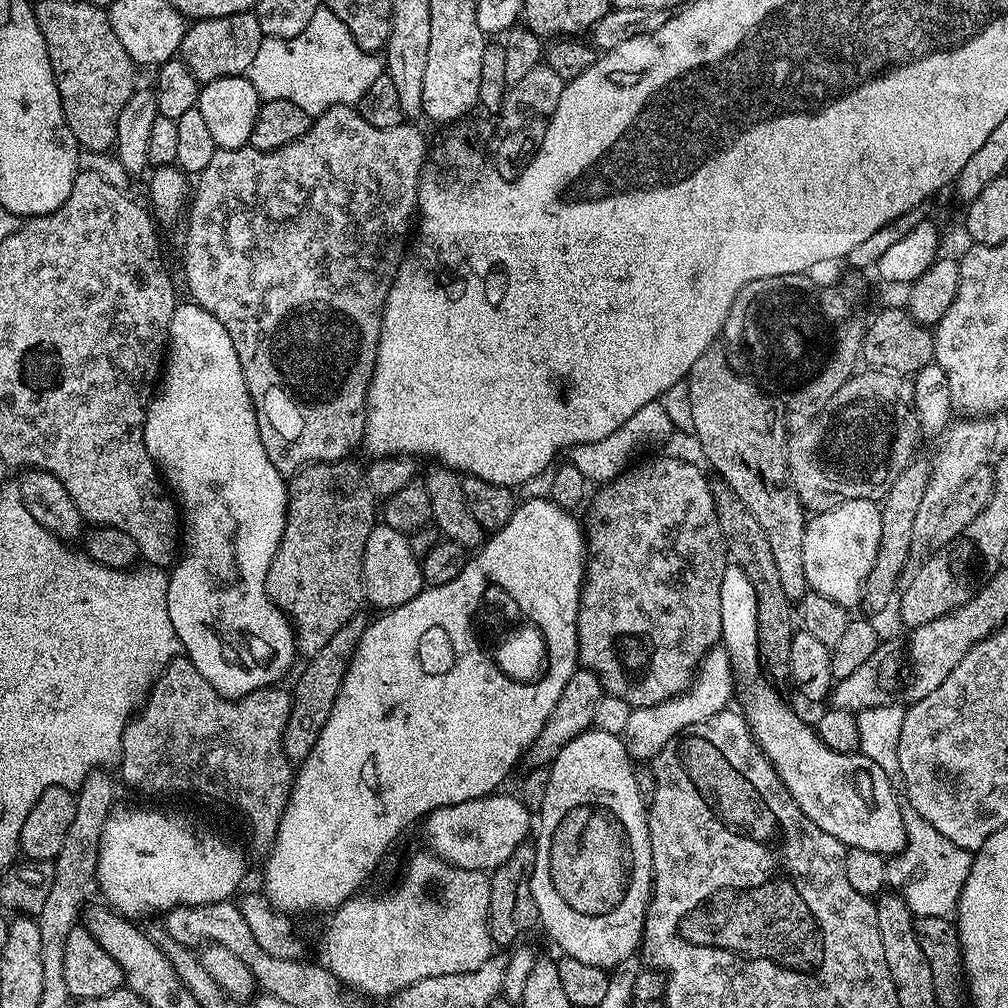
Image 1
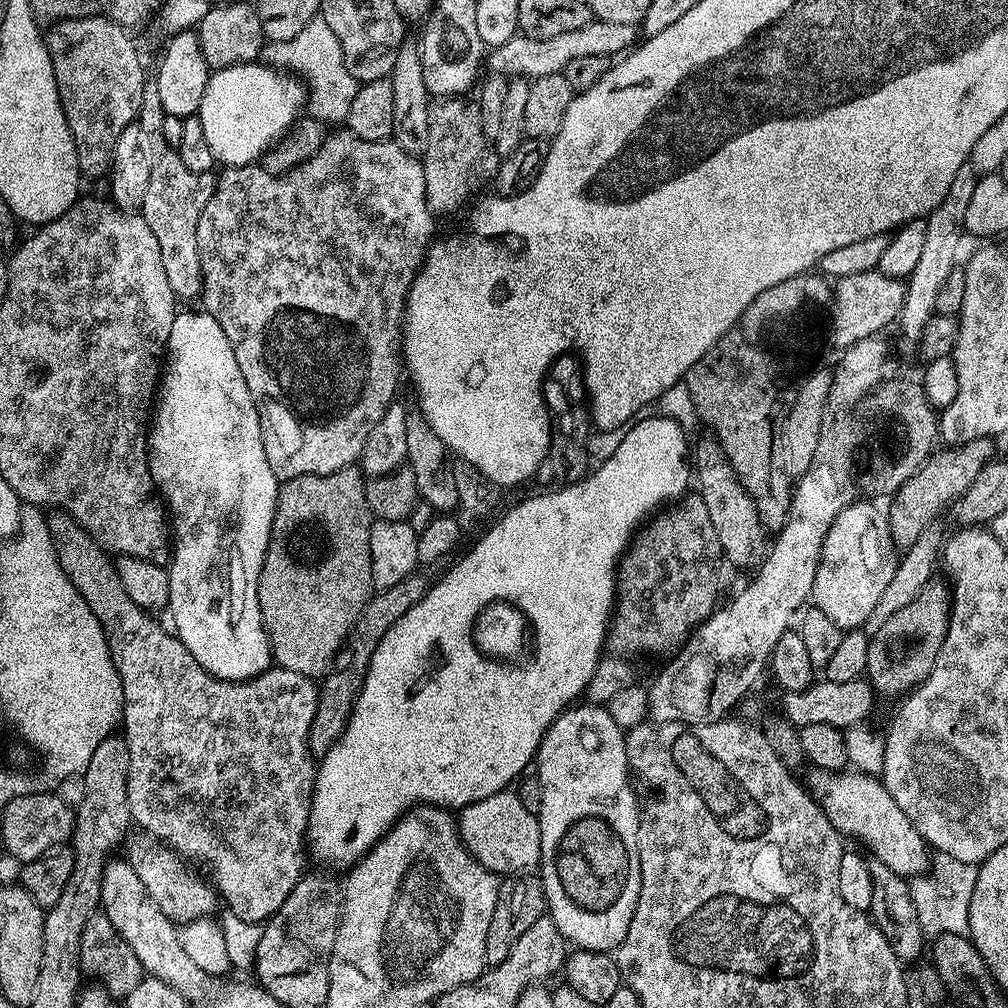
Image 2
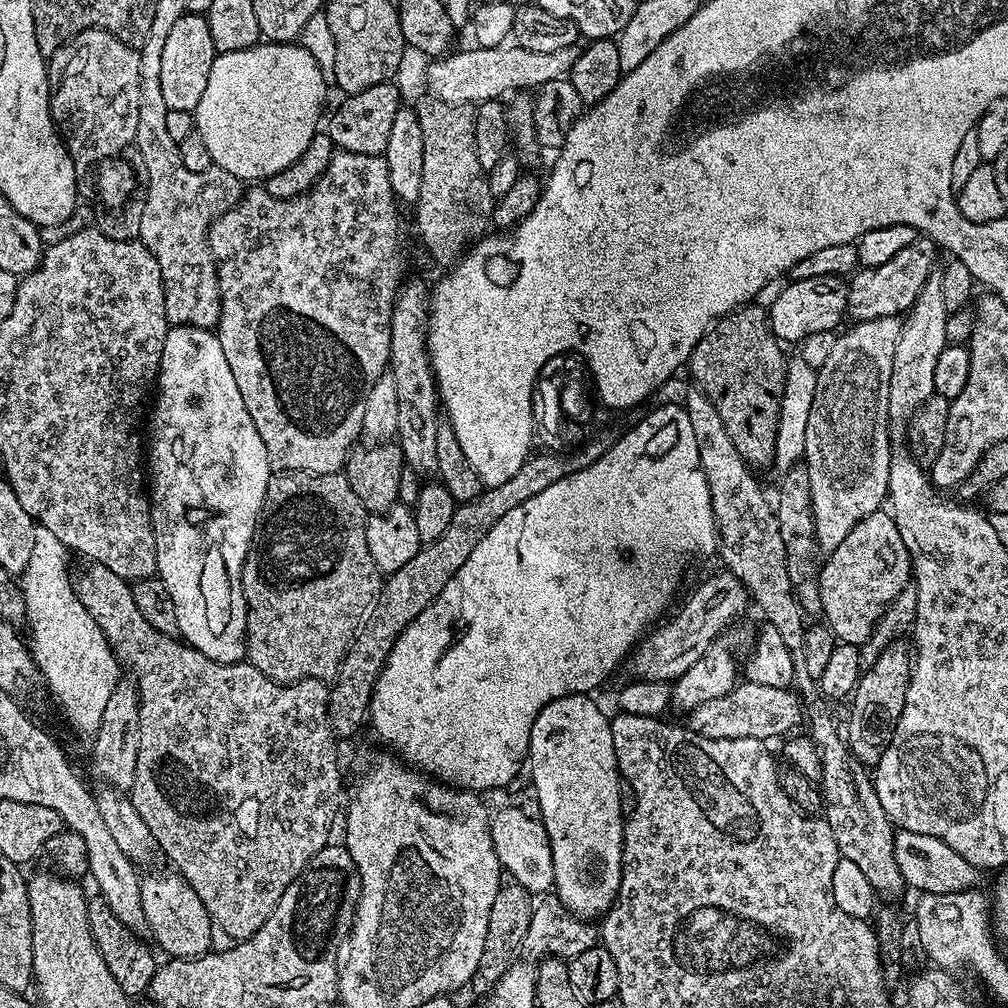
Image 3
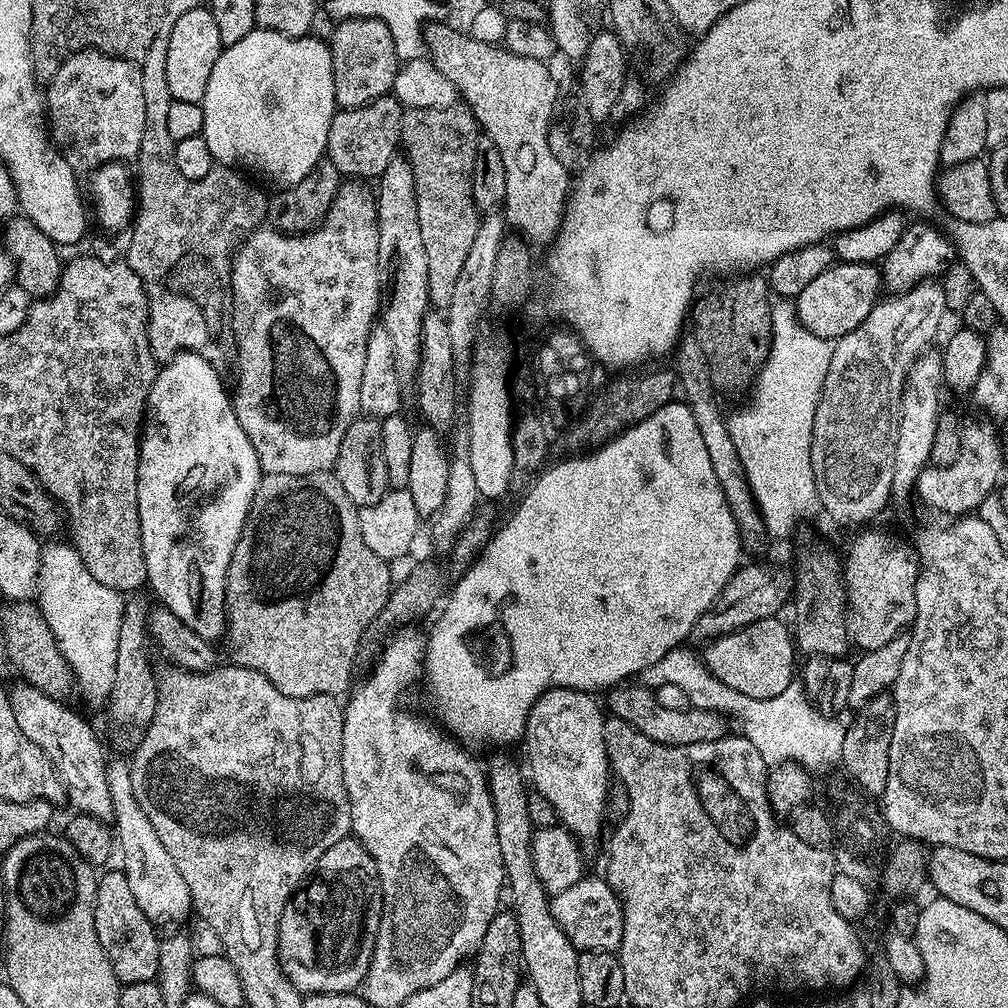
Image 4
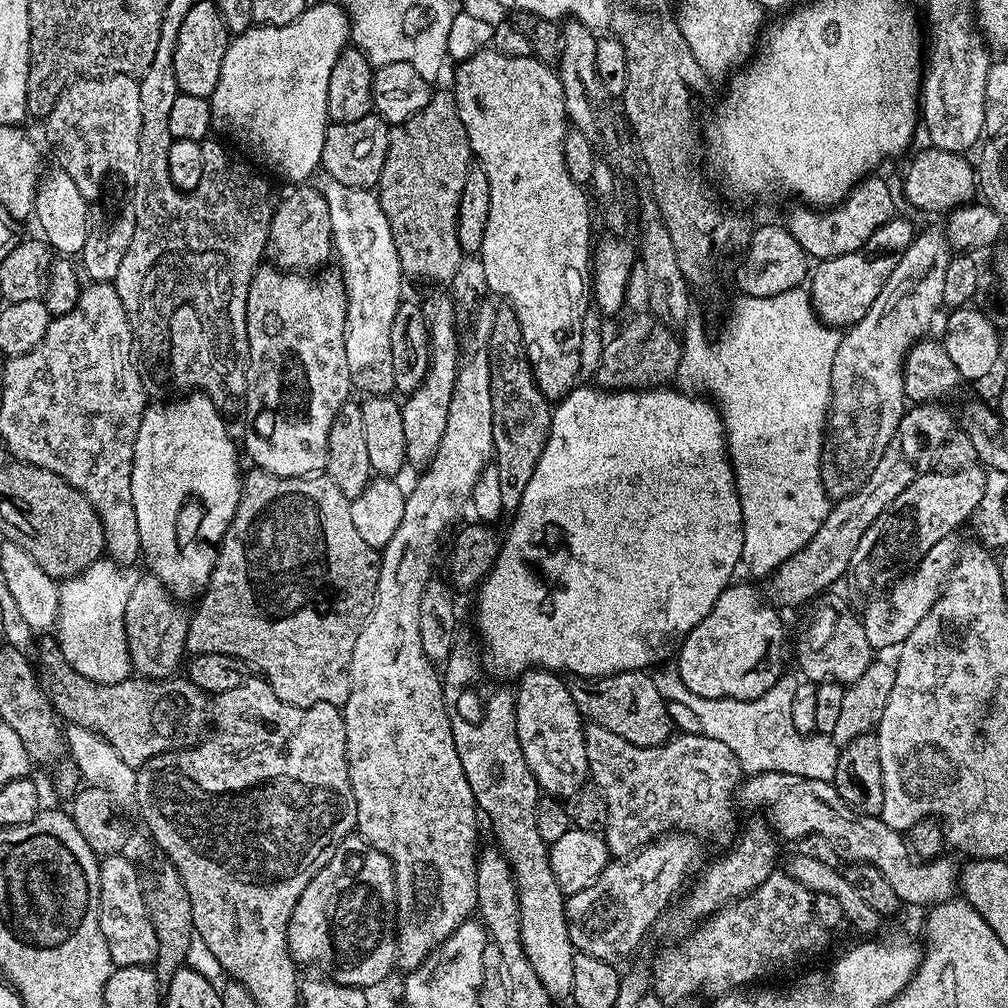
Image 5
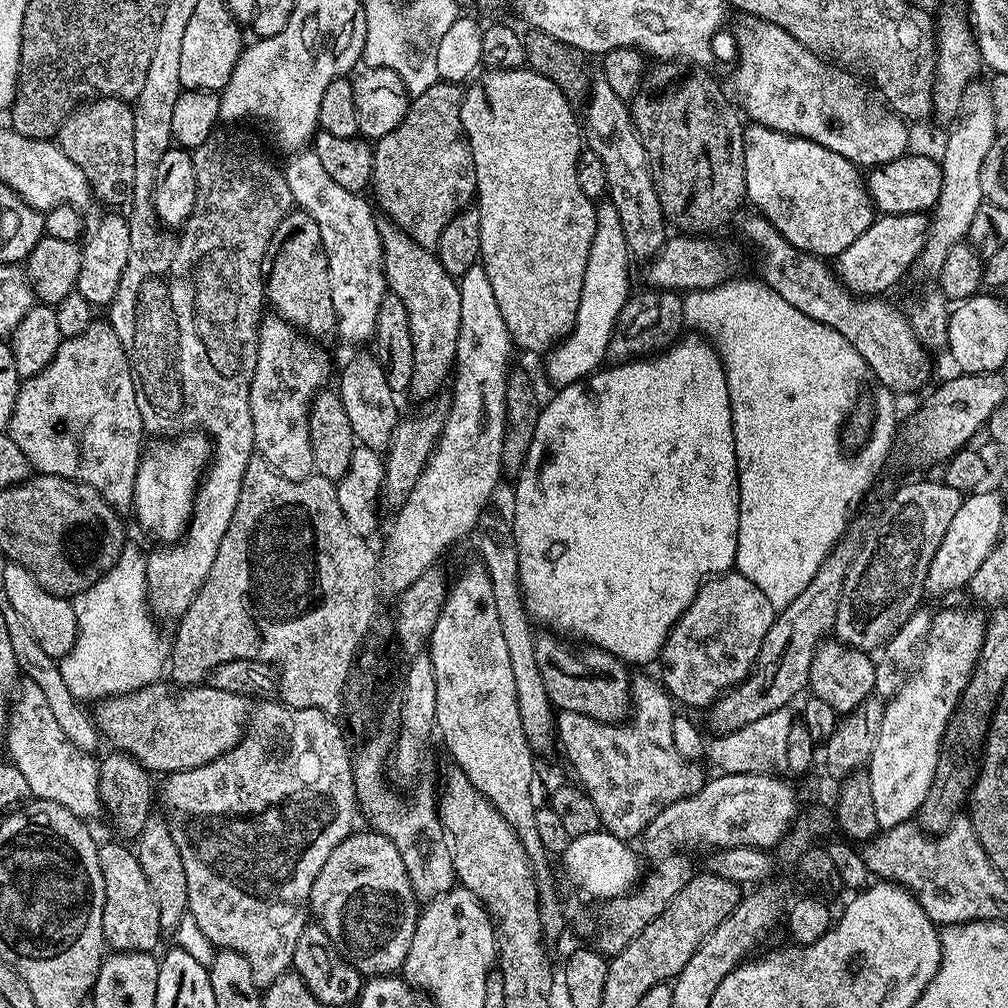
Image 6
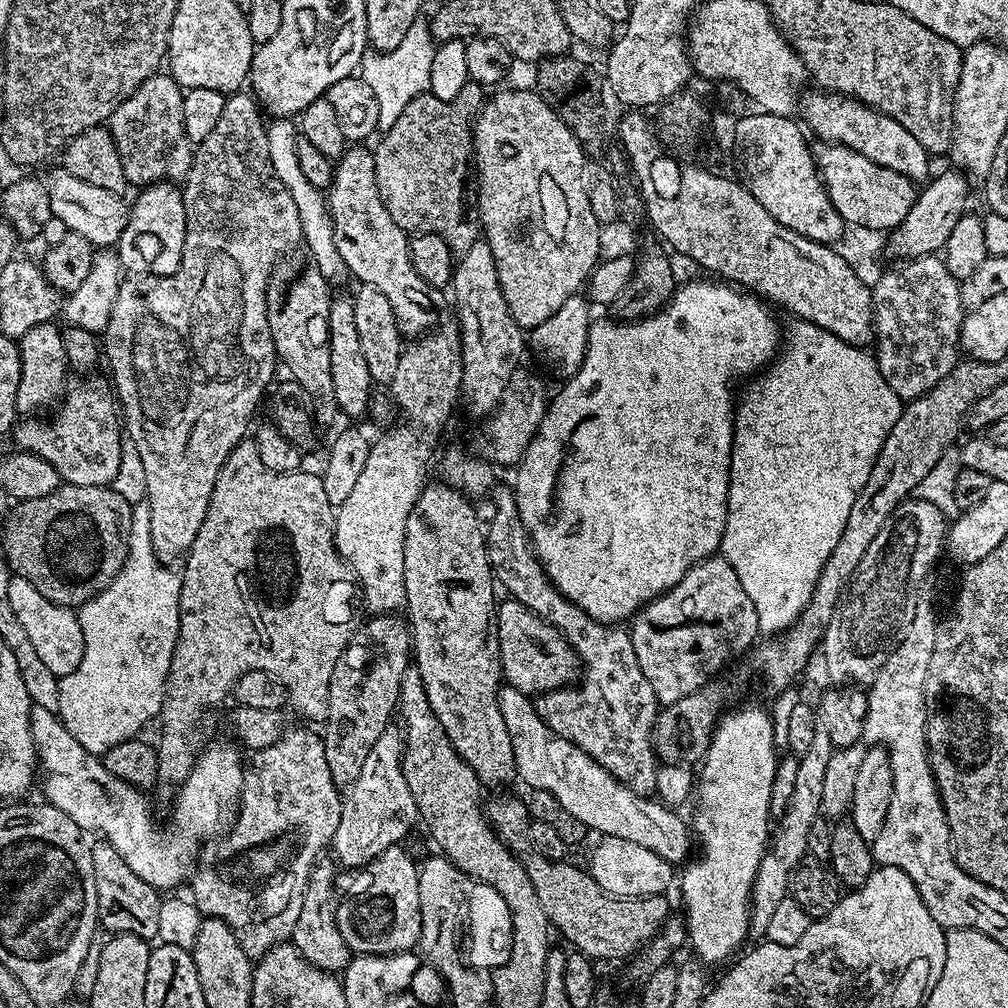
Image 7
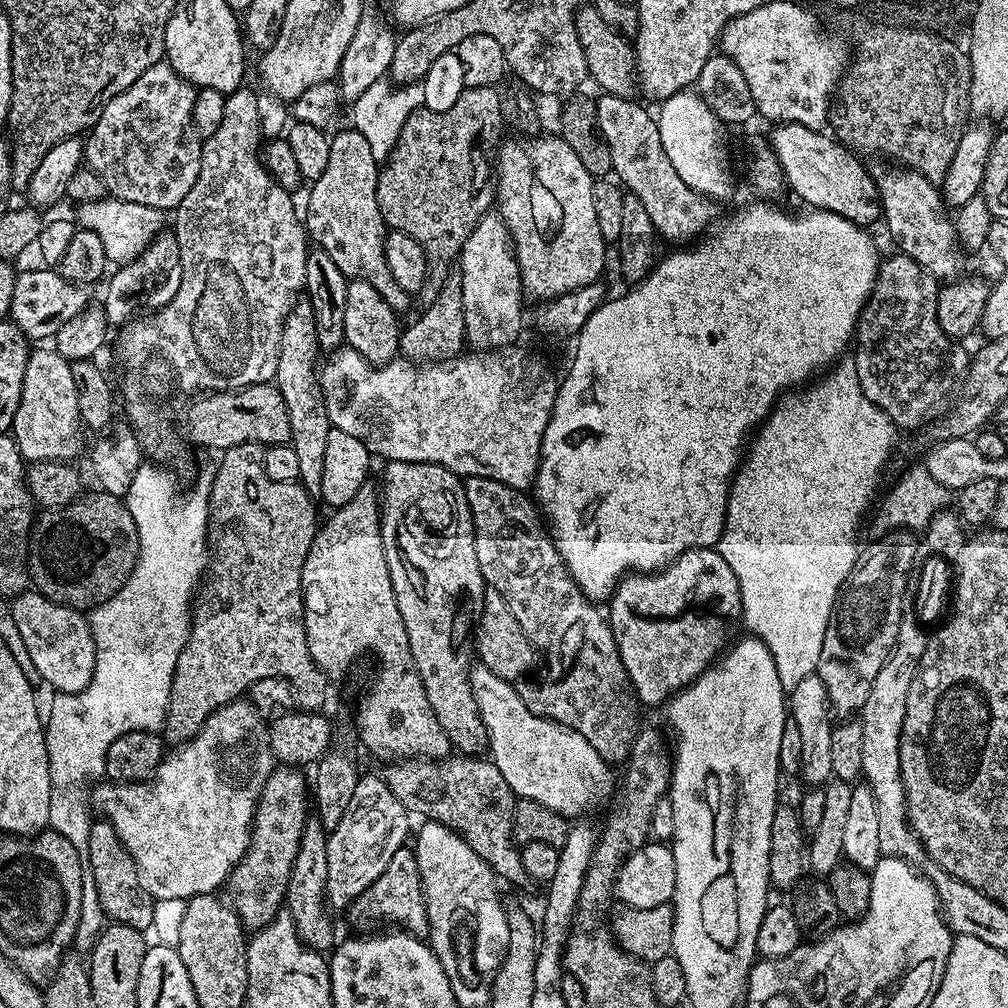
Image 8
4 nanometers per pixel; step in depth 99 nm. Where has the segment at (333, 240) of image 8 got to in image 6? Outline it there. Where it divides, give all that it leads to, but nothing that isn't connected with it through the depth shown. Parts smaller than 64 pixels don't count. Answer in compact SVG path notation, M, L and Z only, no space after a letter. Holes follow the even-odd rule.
M391 222L379 225L382 259L384 262L384 282L387 291L399 298L406 308L406 318L410 320L410 338L414 342L414 374L412 375L411 395L423 402L437 391L440 383L449 379L456 363L456 347L458 346L458 330L462 322L462 298L460 285L451 276L431 251L428 252L420 244L411 240L409 233Z

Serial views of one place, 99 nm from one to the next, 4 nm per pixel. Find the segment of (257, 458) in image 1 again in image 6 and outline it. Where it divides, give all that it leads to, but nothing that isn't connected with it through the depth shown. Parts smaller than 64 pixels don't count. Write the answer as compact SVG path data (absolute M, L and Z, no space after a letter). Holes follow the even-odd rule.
M193 430L179 439L179 446L164 448L162 446L153 450L145 451L140 458L138 474L136 475L136 485L134 486L134 513L136 520L153 536L156 542L176 542L183 537L187 523L191 519L192 501L196 498L196 490L200 486L200 481L206 471L206 466L202 458L207 457L210 450L210 442L205 435Z

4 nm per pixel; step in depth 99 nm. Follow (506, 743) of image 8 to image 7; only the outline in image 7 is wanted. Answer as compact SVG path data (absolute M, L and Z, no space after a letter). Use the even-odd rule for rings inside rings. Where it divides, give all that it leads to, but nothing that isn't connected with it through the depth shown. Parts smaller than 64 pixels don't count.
M507 686L501 687L500 709L502 718L506 722L506 730L510 734L510 742L514 746L516 776L524 779L529 784L529 789L554 794L554 798L558 798L558 802L562 802L562 806L570 810L570 814L574 814L574 818L578 818L578 822L582 822L585 829L592 831L593 828L594 831L600 832L596 834L601 837L613 836L626 838L626 842L638 842L638 846L646 846L646 850L654 850L658 858L666 858L666 862L673 866L683 865L689 859L688 851L691 848L693 851L694 836L686 820L679 816L679 811L673 810L656 798L649 798L647 795L630 790L611 776L605 768L598 766L594 758L590 758L578 746L551 732L537 714L533 701L523 692Z

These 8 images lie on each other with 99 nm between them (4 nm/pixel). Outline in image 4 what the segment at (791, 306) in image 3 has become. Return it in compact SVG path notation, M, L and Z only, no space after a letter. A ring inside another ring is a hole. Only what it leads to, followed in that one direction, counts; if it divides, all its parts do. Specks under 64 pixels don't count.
M835 262L820 274L809 285L794 297L796 316L800 325L818 338L837 341L841 336L850 334L870 314L870 310L878 303L878 295L882 290L882 272L875 263L846 264Z

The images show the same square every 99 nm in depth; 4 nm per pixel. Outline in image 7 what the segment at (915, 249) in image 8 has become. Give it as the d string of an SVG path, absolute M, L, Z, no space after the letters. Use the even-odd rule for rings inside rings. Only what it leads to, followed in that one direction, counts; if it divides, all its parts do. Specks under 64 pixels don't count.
M827 90L815 91L805 91L801 95L798 112L808 119L807 131L811 135L813 132L820 142L846 146L870 158L870 162L878 162L878 166L900 172L913 182L923 181L929 175L929 152L924 149L922 142L918 142L918 138L914 138L914 134L910 134L898 121L850 96L842 96Z

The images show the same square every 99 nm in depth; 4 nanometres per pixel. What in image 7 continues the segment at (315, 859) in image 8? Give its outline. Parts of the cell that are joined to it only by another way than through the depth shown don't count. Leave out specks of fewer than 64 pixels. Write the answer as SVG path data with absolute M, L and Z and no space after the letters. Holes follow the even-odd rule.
M321 858L312 867L312 873L306 882L304 896L300 899L302 911L298 913L298 922L294 922L290 943L298 949L302 958L306 958L306 962L316 966L318 970L340 974L348 967L348 961L352 959L354 953L348 949L342 934L338 930L338 922L336 921L338 868L331 859L329 860Z

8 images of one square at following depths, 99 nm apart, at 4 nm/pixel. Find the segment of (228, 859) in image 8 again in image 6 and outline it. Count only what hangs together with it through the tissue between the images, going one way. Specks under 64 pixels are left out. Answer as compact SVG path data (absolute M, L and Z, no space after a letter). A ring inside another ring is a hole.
M27 678L19 681L11 697L6 731L11 763L22 770L29 793L35 799L58 802L58 806L66 806L70 814L81 818L101 815L97 757L82 751L66 738L62 726L58 726L54 718L54 710L50 710L50 702L46 702L42 690Z

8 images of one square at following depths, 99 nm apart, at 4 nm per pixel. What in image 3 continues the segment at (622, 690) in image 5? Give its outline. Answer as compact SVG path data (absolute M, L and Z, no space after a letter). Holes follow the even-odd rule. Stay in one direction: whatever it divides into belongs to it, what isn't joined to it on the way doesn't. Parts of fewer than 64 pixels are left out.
M749 681L737 683L736 687L722 694L722 698L712 698L687 713L686 727L702 738L754 738L772 742L775 736L784 738L799 729L803 720L800 697L792 688L762 686Z

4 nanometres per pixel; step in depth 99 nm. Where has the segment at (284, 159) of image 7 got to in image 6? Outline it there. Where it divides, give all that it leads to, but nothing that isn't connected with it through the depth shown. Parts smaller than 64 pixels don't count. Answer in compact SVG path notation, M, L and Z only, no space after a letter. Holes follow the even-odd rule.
M301 150L287 158L288 165L283 165L282 173L290 188L293 205L310 214L310 218L318 222L318 234L322 234L338 336L356 344L352 346L363 345L360 344L363 340L371 341L376 335L378 310L386 295L378 220L372 217L372 210L360 192L338 186L338 182L326 174L315 150Z

